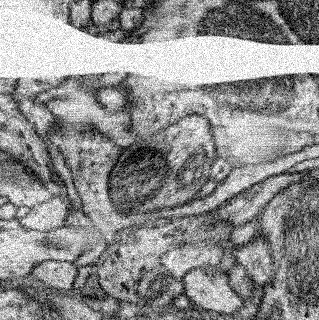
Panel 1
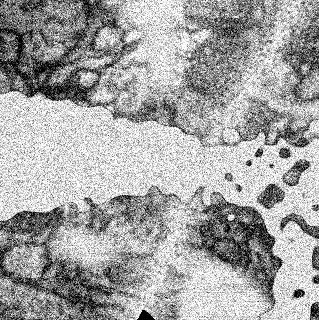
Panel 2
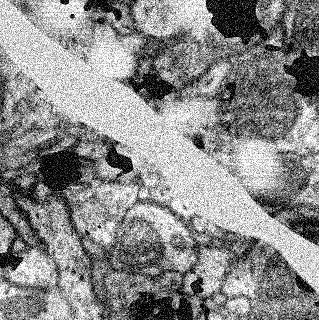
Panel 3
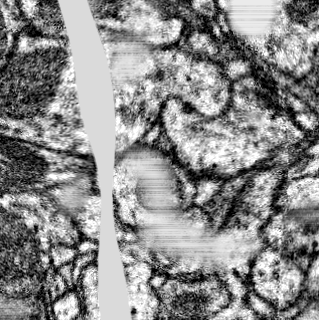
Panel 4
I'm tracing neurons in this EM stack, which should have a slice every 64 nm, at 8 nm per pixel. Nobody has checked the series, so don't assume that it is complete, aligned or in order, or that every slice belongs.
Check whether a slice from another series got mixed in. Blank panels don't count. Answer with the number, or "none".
none

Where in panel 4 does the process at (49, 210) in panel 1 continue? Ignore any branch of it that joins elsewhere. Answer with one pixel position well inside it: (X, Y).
(304, 192)

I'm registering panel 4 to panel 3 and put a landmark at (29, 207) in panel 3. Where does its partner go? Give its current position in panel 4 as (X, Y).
(308, 145)

